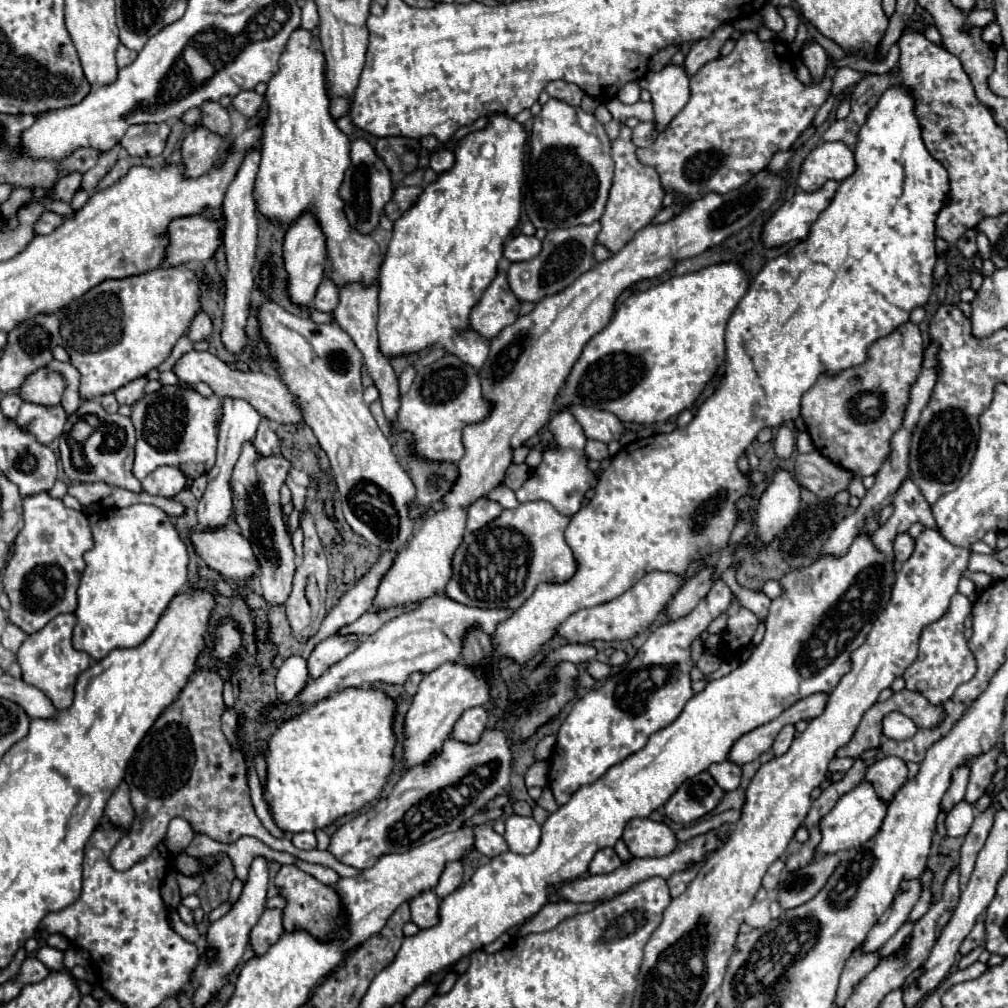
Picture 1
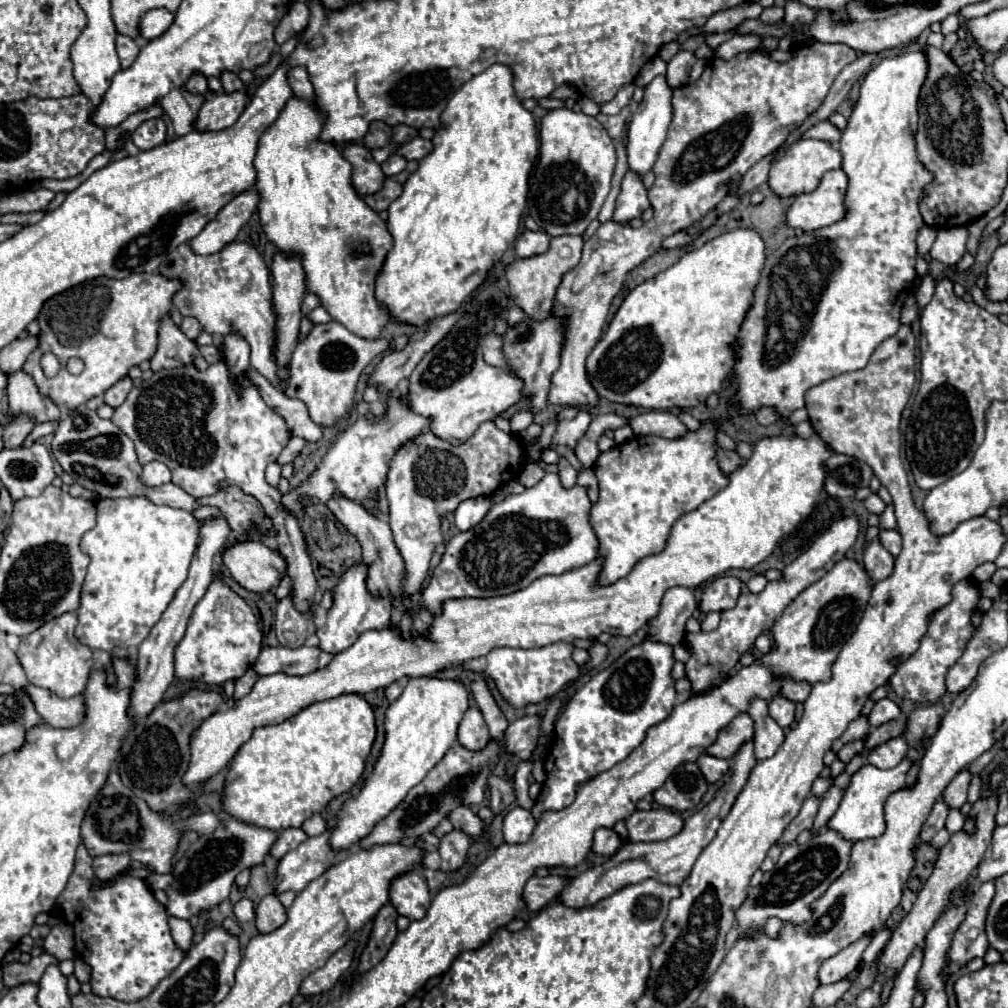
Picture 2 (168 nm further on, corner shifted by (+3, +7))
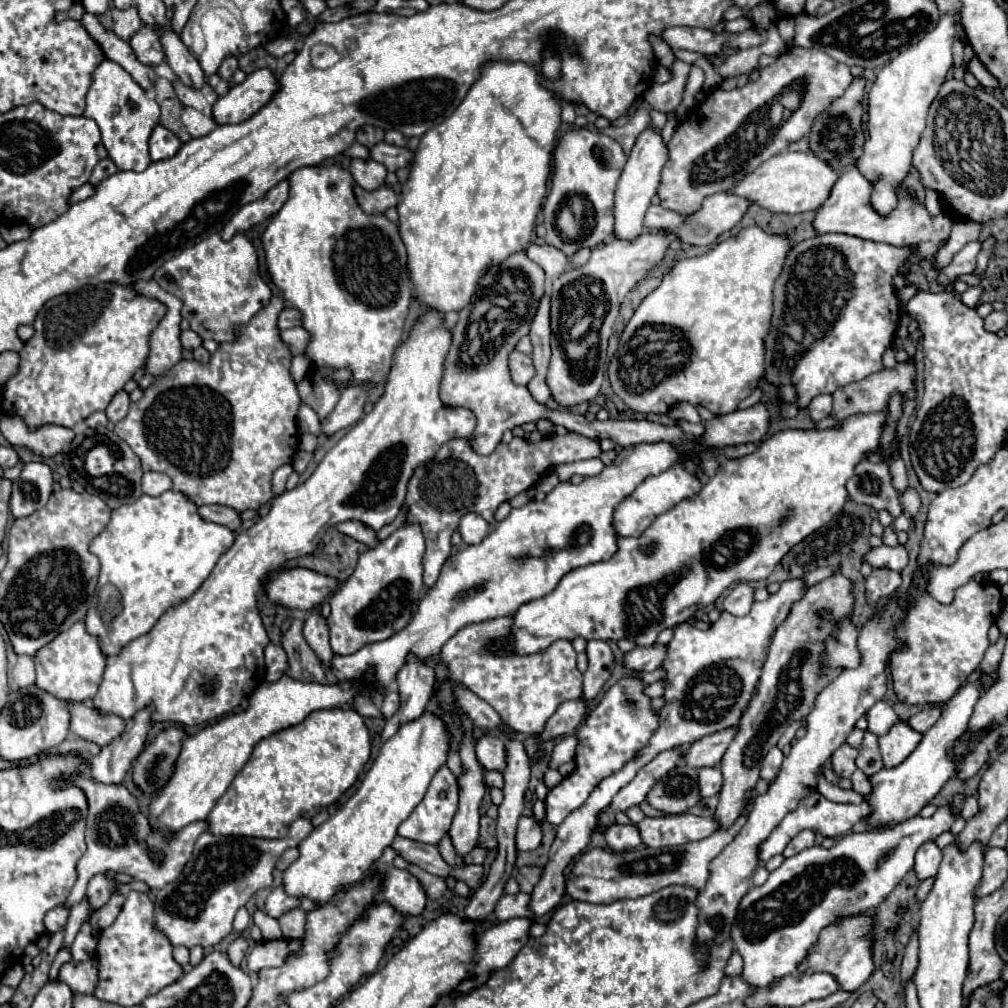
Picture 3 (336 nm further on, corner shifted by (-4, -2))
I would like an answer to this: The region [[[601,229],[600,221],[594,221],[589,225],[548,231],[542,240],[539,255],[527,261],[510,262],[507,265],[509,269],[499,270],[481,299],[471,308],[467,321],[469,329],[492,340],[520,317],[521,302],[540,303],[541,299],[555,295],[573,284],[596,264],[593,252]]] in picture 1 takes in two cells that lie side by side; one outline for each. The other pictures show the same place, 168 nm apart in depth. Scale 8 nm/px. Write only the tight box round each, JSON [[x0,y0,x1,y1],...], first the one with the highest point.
[[505,221,601,304],[467,270,521,340]]

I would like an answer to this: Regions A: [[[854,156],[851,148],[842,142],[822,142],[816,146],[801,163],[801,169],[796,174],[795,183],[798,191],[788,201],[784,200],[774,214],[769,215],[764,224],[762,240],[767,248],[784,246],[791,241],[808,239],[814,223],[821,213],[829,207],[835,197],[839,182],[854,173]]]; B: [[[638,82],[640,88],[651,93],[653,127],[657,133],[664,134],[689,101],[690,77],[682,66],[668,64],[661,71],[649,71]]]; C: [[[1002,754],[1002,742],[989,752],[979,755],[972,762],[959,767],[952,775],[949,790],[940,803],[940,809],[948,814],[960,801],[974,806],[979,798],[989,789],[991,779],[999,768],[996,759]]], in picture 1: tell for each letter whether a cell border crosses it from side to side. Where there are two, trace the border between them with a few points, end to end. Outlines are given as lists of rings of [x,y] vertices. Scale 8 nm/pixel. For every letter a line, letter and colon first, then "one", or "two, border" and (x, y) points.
A: two, border (838, 182), (830, 179), (819, 188), (810, 192), (798, 190)
B: one
C: two, border (969, 763), (968, 779), (963, 796), (964, 800)

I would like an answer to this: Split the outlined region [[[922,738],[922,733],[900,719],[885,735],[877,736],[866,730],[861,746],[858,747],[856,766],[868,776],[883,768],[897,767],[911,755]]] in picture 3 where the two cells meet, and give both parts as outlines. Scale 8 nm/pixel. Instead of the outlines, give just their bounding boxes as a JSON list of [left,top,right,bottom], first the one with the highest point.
[[878,719,923,768],[856,730,884,776]]

